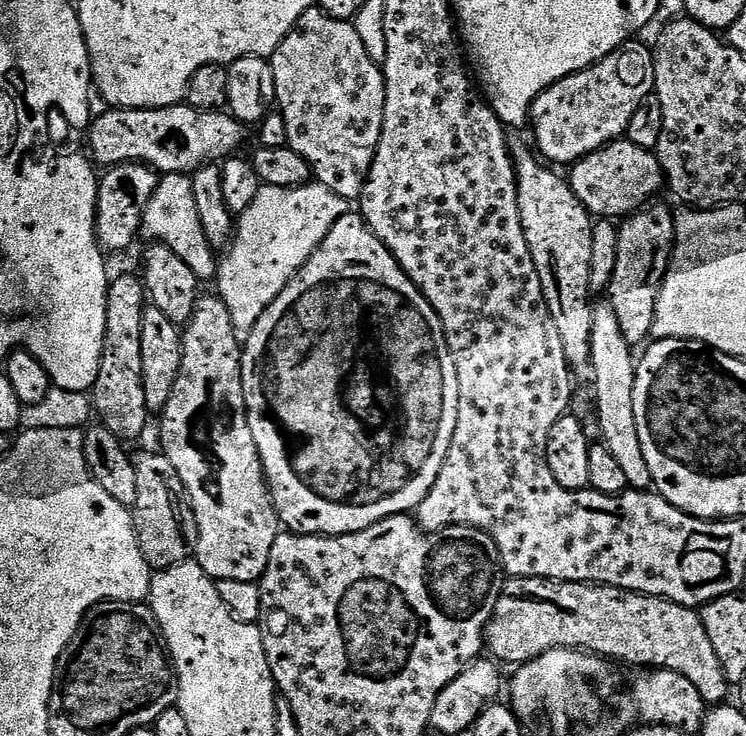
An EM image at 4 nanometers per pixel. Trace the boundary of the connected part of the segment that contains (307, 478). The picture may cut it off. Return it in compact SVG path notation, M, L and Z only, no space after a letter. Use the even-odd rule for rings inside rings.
M349 214L338 218L338 222L334 222L330 234L326 234L316 253L300 267L298 274L289 282L286 290L278 294L278 298L268 307L266 314L258 318L248 339L243 341L240 369L250 434L254 434L254 446L258 446L272 504L276 507L281 525L287 531L294 532L298 536L345 536L351 532L366 530L371 524L377 524L379 520L411 513L427 498L429 490L434 486L442 470L442 462L446 462L446 454L454 438L454 432L451 430L455 424L454 358L450 354L450 346L446 342L446 334L439 314L430 306L426 297L416 289L416 284L392 257L390 249L374 239L374 234L364 224L361 216ZM350 372L354 372L356 378L356 392L354 392L354 400L350 402L352 406L348 414L342 412L340 408L344 404L342 394L350 386L348 384Z

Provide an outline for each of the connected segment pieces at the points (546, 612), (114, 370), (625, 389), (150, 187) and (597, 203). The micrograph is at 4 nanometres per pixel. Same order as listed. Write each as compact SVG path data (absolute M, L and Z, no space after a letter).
M534 578L505 579L498 598L498 606L494 606L494 614L488 623L488 631L484 634L484 643L487 651L504 666L507 666L507 664L512 664L511 666L525 664L555 648L575 648L581 652L591 652L592 655L609 662L625 660L628 664L649 664L647 667L652 670L669 668L674 674L682 674L682 678L686 678L686 682L690 682L694 686L694 690L698 690L698 694L704 699L705 705L708 706L723 705L727 701L724 699L727 698L728 691L730 691L730 685L722 670L722 664L718 662L718 656L714 654L714 646L711 645L710 638L706 635L706 628L702 626L702 618L697 609L687 608L673 600L663 600L661 596L641 596L638 592L622 594L619 588L612 588L609 584L575 584L569 580L535 580Z
M139 275L136 276L120 276L111 281L108 285L108 297L106 298L106 334L104 335L104 349L102 350L102 362L100 363L100 369L98 370L98 378L92 384L90 389L91 405L94 409L95 415L99 418L99 423L103 427L110 430L110 434L114 434L122 442L129 442L128 440L136 440L144 432L144 427L148 424L150 419L150 413L146 406L146 394L142 390L142 318L144 317L144 310L146 307L146 293L144 290L143 279Z
M598 306L598 316L593 316L593 330L586 339L586 346L588 346L588 360L592 363L591 395L596 399L594 411L600 423L599 439L626 474L629 489L651 489L653 482L650 466L646 466L646 454L642 454L642 442L638 438L638 422L634 422L632 405L636 381L634 356L632 360L634 348L626 342L618 326L617 315L611 306Z
M120 164L113 165L99 179L98 202L96 203L96 238L101 249L112 252L120 252L128 249L134 242L136 236L139 237L143 227L143 218L146 206L149 205L150 198L153 197L154 190L159 184L159 173L148 165Z
M627 138L607 144L599 152L591 152L571 165L570 183L578 201L593 218L627 218L651 205L652 200L666 188L664 172L655 151L634 146Z

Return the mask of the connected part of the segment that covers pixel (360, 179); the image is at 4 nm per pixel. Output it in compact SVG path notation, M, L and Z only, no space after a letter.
M320 7L312 8L286 34L278 50L270 57L277 87L278 113L285 120L288 145L310 166L315 183L334 190L344 200L359 201L366 178L378 150L384 121L384 73L381 65L372 61L355 23L336 20Z

